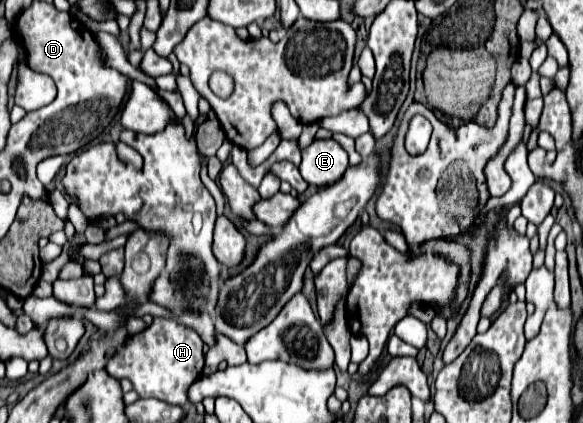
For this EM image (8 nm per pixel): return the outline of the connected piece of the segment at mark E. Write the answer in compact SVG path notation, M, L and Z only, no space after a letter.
M319 139L303 149L299 171L309 185L329 187L329 183L337 183L337 179L345 175L347 167L347 151L335 139Z

